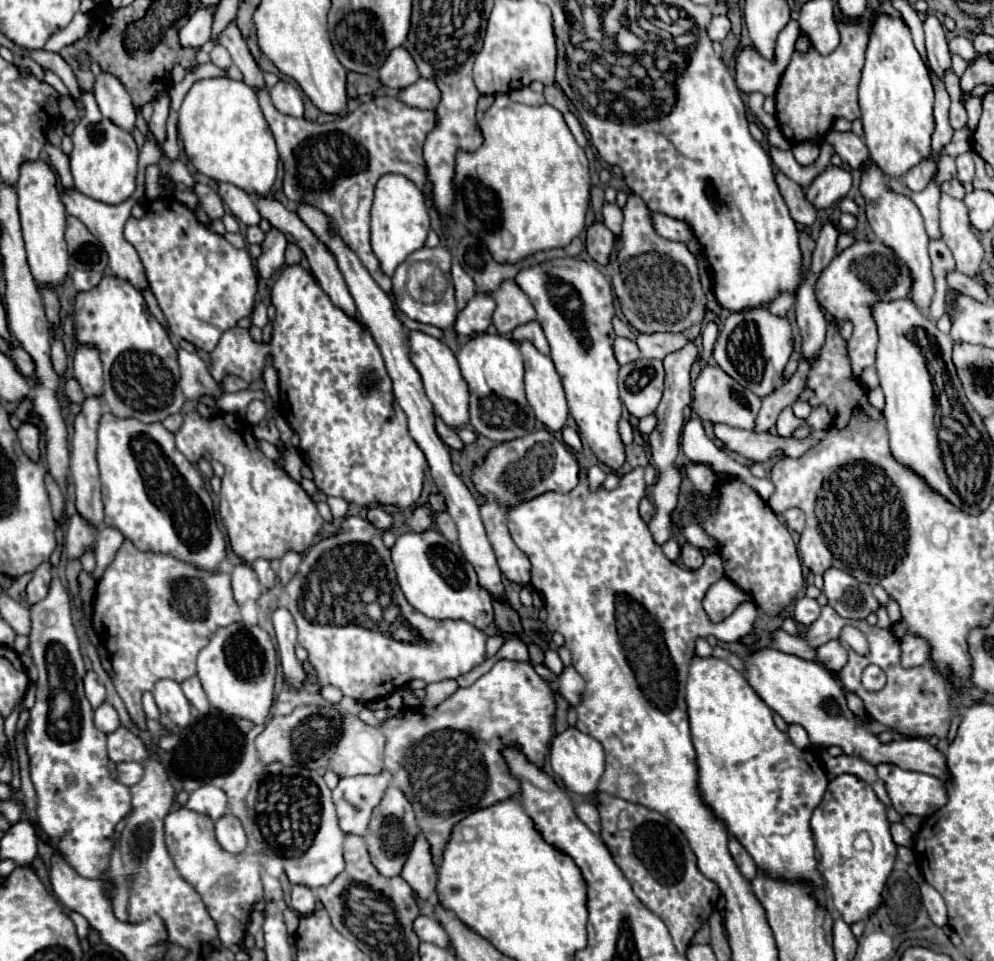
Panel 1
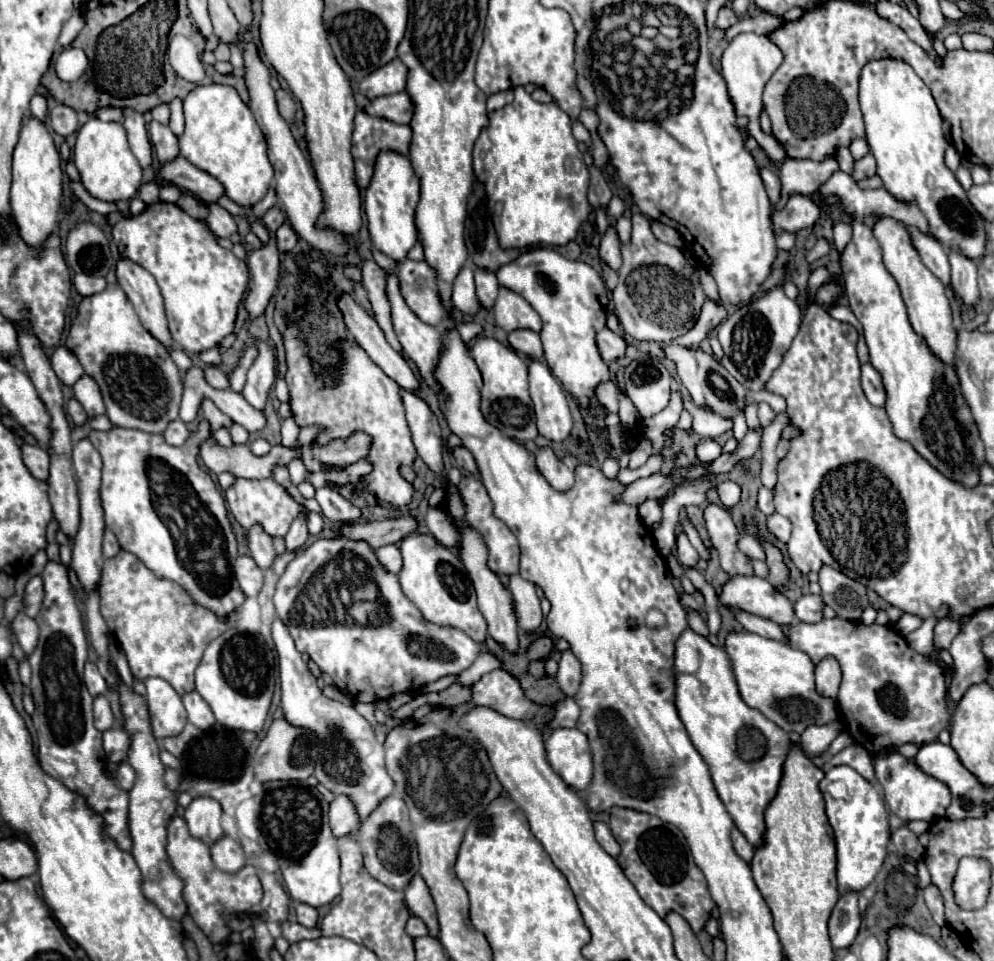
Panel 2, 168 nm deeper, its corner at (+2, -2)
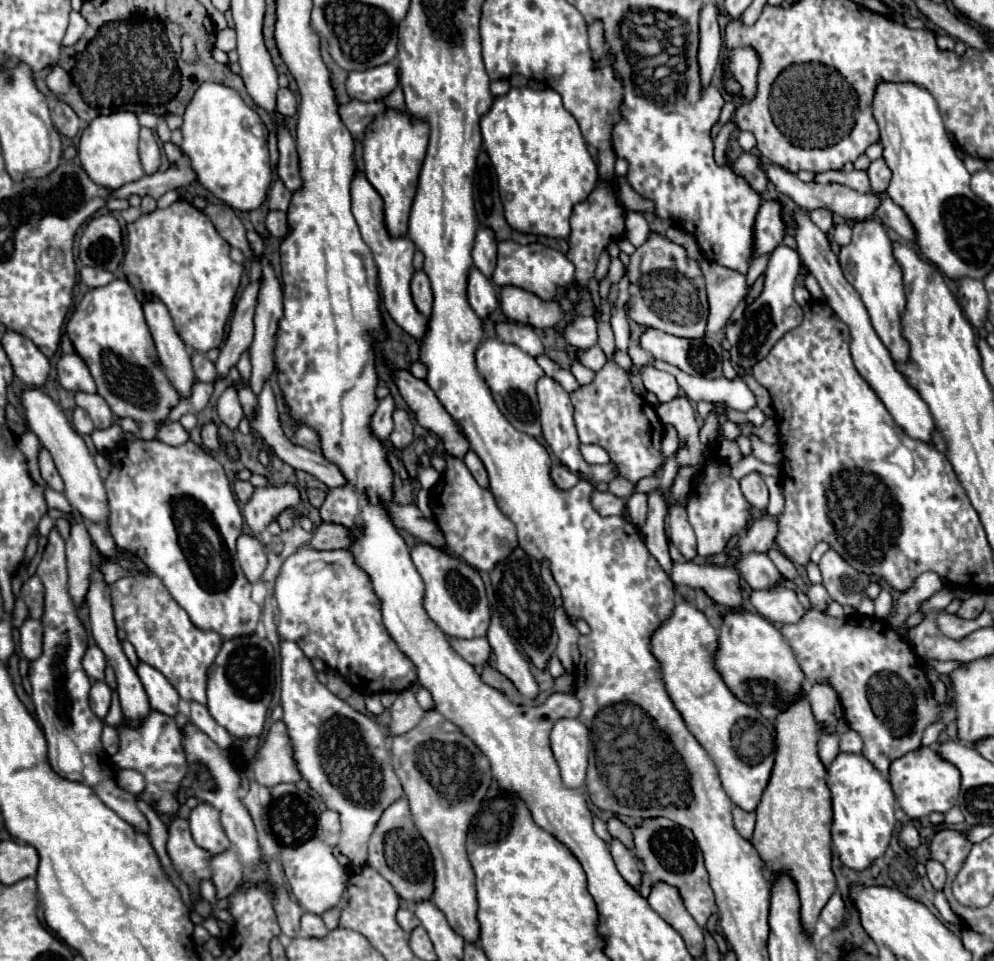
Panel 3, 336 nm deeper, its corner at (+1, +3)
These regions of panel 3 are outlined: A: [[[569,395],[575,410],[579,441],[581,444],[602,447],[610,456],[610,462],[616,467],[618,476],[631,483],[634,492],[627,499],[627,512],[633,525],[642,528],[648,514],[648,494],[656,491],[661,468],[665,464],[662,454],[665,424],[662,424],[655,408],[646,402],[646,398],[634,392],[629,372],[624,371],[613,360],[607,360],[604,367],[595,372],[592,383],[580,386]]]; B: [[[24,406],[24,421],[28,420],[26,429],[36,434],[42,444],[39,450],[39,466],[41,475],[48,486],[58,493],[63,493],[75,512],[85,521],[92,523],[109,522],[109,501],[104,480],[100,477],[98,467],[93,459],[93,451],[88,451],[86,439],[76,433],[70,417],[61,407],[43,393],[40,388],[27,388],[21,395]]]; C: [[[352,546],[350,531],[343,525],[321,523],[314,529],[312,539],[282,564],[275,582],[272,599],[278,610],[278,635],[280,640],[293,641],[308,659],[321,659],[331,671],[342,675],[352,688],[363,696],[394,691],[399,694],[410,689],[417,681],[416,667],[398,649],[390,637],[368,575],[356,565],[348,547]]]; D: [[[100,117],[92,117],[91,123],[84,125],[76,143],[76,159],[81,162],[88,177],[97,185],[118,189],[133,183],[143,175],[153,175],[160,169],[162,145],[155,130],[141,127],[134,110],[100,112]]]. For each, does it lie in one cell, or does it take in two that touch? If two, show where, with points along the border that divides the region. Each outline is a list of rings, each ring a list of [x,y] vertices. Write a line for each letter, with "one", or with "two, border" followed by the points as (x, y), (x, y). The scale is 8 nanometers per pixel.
A: two, border (660, 472), (658, 471), (651, 476), (643, 477), (634, 489)
B: two, border (41, 447), (51, 455), (55, 468), (64, 483), (63, 492)
C: two, border (308, 544), (315, 550), (347, 549)
D: two, border (141, 127), (138, 136), (138, 155), (144, 173)

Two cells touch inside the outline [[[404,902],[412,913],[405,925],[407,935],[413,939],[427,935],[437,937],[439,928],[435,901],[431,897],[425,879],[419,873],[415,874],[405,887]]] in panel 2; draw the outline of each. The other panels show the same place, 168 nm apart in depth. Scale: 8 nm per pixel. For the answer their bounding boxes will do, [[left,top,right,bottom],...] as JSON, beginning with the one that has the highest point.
[[404,873,439,937],[405,915,429,939]]

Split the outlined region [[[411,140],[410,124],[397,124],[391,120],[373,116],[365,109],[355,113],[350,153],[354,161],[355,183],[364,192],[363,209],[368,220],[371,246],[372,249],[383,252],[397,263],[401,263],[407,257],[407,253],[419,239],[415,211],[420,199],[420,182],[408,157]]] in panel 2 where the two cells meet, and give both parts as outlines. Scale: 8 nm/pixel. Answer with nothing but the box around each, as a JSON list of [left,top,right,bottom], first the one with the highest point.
[[351,109,412,192],[363,151,420,263]]

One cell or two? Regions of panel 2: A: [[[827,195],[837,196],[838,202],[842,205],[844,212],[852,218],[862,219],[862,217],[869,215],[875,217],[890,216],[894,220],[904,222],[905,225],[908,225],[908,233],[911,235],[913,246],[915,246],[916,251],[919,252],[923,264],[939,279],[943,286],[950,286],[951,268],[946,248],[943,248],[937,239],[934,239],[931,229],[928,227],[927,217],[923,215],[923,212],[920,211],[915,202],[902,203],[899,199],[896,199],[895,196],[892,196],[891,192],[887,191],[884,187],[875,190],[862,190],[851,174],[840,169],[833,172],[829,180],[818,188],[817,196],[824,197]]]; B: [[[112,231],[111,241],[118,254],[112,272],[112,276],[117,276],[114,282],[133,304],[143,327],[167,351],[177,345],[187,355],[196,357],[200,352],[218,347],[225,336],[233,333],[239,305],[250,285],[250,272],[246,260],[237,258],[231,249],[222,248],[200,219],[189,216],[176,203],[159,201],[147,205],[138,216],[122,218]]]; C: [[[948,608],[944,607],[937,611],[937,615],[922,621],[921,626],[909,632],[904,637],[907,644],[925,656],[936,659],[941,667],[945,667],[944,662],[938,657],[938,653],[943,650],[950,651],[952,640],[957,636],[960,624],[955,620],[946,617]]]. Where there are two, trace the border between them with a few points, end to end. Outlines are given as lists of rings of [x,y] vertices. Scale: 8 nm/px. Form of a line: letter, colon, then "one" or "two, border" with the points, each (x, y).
A: two, border (908, 225), (912, 224), (921, 232), (933, 238)
B: two, border (118, 254), (138, 263), (154, 277), (155, 283), (162, 295), (167, 327), (174, 344)
C: two, border (945, 617), (943, 616), (934, 625), (930, 633), (932, 647), (938, 652)

